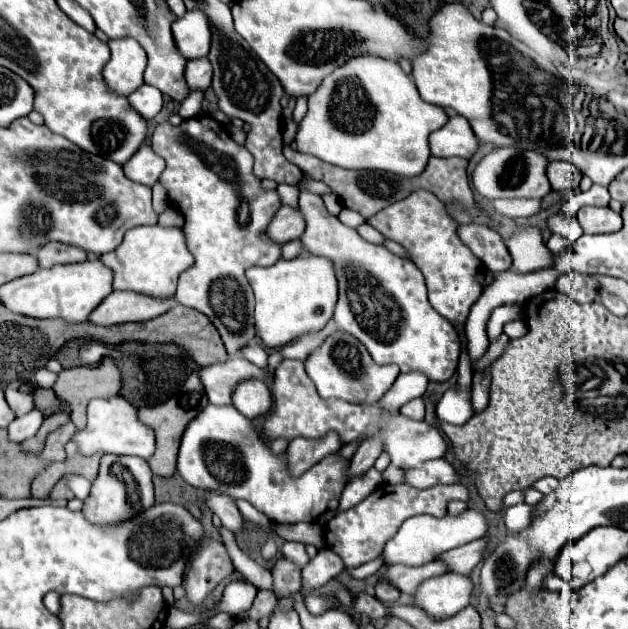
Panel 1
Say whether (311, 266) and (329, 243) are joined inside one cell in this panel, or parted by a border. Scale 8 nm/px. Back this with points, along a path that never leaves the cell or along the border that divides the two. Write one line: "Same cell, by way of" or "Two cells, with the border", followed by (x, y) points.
Two cells, with the border (309, 254), (317, 255), (318, 257), (325, 257), (333, 263), (333, 268), (335, 269), (338, 284), (338, 298), (334, 309), (333, 318)

